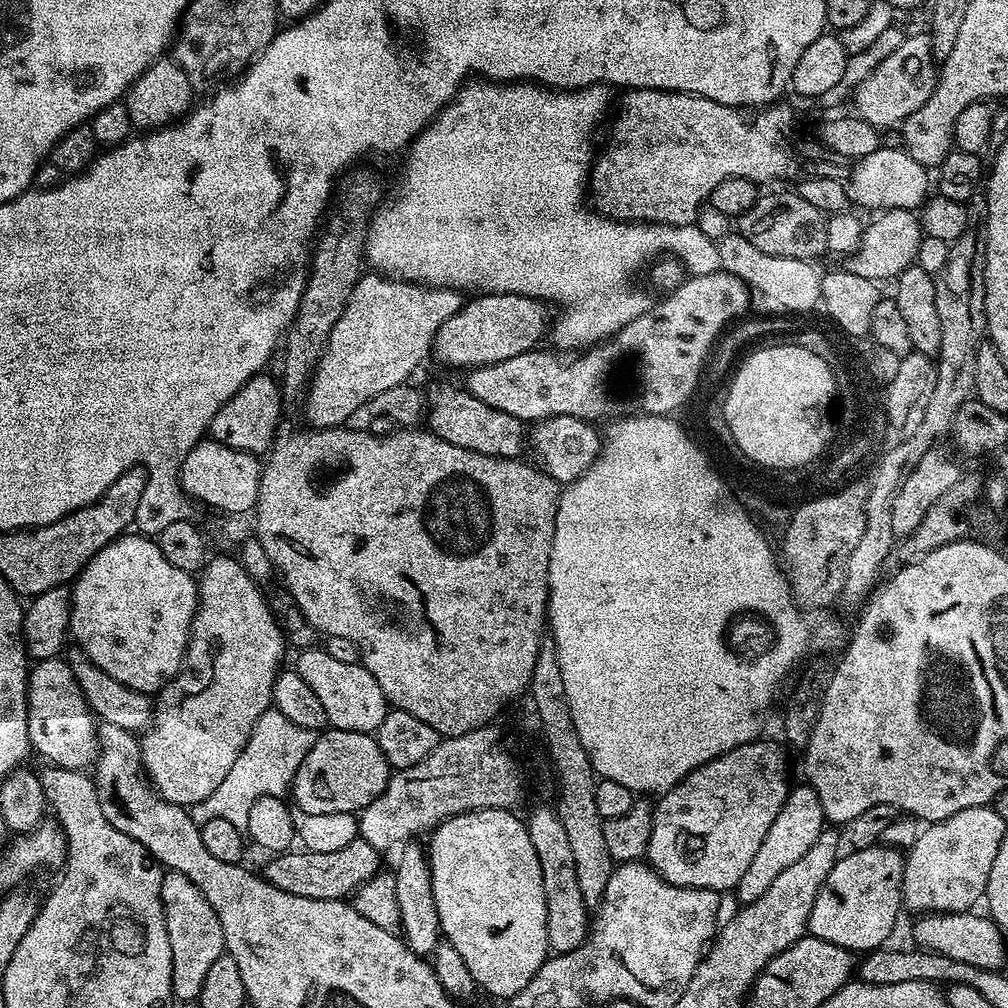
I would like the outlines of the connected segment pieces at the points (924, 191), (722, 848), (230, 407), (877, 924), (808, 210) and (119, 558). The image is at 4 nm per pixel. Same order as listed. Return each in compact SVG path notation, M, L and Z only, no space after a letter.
M881 146L868 157L857 159L851 166L853 166L852 181L849 179L846 187L853 205L861 204L864 208L887 210L905 206L920 206L929 199L929 169L914 162L914 158L910 158L910 154L904 151L903 147L885 148Z
M757 738L750 744L738 746L726 754L722 754L718 758L706 762L701 768L694 770L686 778L682 778L682 782L675 784L670 791L663 793L657 799L660 801L655 801L652 810L652 829L650 830L650 840L646 853L647 863L667 884L673 884L679 888L705 888L717 894L725 894L724 892L731 893L738 886L738 882L742 882L742 874L746 874L746 870L749 868L754 854L758 854L758 846L762 846L762 842L766 839L766 830L770 830L770 826L774 823L774 817L777 816L778 810L782 810L782 802L786 802L789 787L788 760L784 757L783 750L776 744L767 744L764 738Z
M261 374L252 376L218 414L214 414L214 422L210 429L211 439L222 442L234 450L242 450L253 454L264 454L271 449L273 440L281 427L280 404L282 405L282 388L275 375Z
M887 846L857 848L847 854L837 859L834 870L822 882L822 890L818 890L810 910L808 932L853 954L867 954L891 941L888 939L902 913L906 860L897 849Z
M795 190L772 192L761 195L760 199L746 210L746 214L735 217L734 228L746 242L750 242L762 254L798 258L809 262L819 261L820 255L828 252L826 226L828 216L818 206L810 206Z
M125 534L110 542L102 550L94 554L94 558L88 562L88 565L80 571L79 576L74 581L74 587L71 589L72 603L70 605L70 636L77 640L79 651L85 652L94 662L94 666L102 666L110 678L118 678L122 686L130 686L139 692L149 694L159 693L168 681L175 678L180 673L180 667L184 661L184 655L188 649L188 635L192 632L192 619L196 616L196 602L198 599L198 584L194 579L193 573L178 570L178 566L170 566L162 554L159 543L155 539L149 538L144 534Z

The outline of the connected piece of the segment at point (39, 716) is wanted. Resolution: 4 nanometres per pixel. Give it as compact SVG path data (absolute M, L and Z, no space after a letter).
M67 659L38 660L31 665L28 674L28 737L32 743L31 751L49 765L57 768L88 770L96 763L100 755L100 743L96 737L98 721L88 709L86 698L82 694L82 686L78 686L78 678L74 678L74 670L70 670Z

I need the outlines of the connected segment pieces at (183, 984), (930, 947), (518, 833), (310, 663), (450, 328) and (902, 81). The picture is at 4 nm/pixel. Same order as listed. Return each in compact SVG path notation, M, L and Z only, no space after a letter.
M164 872L164 881L160 891L164 917L166 918L166 934L170 934L170 954L172 955L172 994L178 1001L199 1001L202 981L210 966L225 955L222 922L218 922L218 914L214 914L214 906L202 898L202 890L177 872Z
M979 911L967 912L929 912L915 917L912 924L913 945L937 956L958 958L958 962L966 962L970 966L985 968L991 972L1003 969L1005 933L987 915Z
M487 808L486 810L474 810L473 812L467 812L466 814L451 816L446 822L442 822L437 828L432 829L430 835L427 837L427 840L429 839L428 844L426 843L428 865L430 866L430 878L432 879L432 885L434 886L434 906L438 906L438 922L440 923L443 939L448 940L450 946L454 946L454 950L458 950L458 954L462 954L462 962L466 962L466 970L470 970L470 974L474 978L477 989L479 989L481 993L489 992L492 996L504 996L503 998L511 998L519 994L526 986L526 982L530 982L530 978L534 978L534 974L538 974L538 970L544 965L545 960L547 960L550 955L547 940L546 895L543 894L542 869L539 866L538 856L534 852L532 842L530 842L527 823L525 823L523 819L519 820L519 818L515 816L516 814L515 811L507 808Z
M320 646L301 651L297 656L300 657L294 664L294 671L321 700L322 710L326 710L326 718L331 727L369 734L375 734L380 729L390 711L390 705L382 694L382 686L378 686L378 682L365 670L363 664L349 666L347 662L338 662L330 658L330 654Z
M505 292L476 294L469 300L472 300L469 304L468 301L461 303L458 314L454 314L454 318L442 322L442 326L436 335L436 341L432 344L431 355L437 356L448 368L471 370L473 368L485 368L491 364L501 364L506 362L506 358L514 358L523 352L533 351L539 345L536 343L549 331L550 316L548 320L548 311L550 308L545 301L532 300L528 296L519 296L517 292L514 294L506 294Z
M924 34L924 36L908 36L896 49L893 50L889 56L884 56L880 60L880 65L861 82L856 88L856 108L854 108L855 115L864 119L870 126L879 130L895 129L897 126L903 125L906 118L910 118L910 114L914 114L914 110L918 110L918 106L926 106L926 98L930 98L936 89L936 82L938 79L938 64L932 59L932 38L931 35Z

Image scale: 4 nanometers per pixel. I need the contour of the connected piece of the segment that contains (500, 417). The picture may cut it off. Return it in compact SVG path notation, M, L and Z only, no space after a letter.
M436 384L427 389L426 424L438 438L478 454L514 460L526 448L525 421L514 418L514 414L506 414L506 410L486 406L486 402L474 398L474 394L470 394L464 386L455 388L452 384Z

